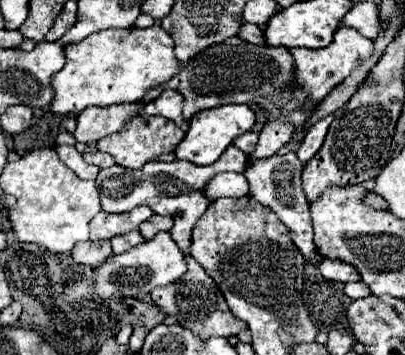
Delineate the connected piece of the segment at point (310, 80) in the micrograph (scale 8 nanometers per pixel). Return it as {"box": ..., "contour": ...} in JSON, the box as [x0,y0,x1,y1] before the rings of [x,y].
{"box":[289,26,373,152],"contour":[[[341,26],[335,36],[333,36],[333,42],[325,48],[319,48],[319,50],[311,50],[311,48],[293,48],[293,58],[295,58],[295,82],[299,88],[305,88],[309,92],[309,102],[301,108],[301,110],[295,110],[289,120],[297,126],[295,134],[291,136],[291,150],[295,152],[301,144],[301,136],[303,136],[303,126],[305,126],[305,120],[309,118],[309,112],[313,112],[313,106],[319,104],[337,84],[341,84],[353,68],[357,68],[363,60],[367,60],[371,54],[373,54],[373,42],[365,36],[361,36],[355,28],[347,28],[347,26]]]}

